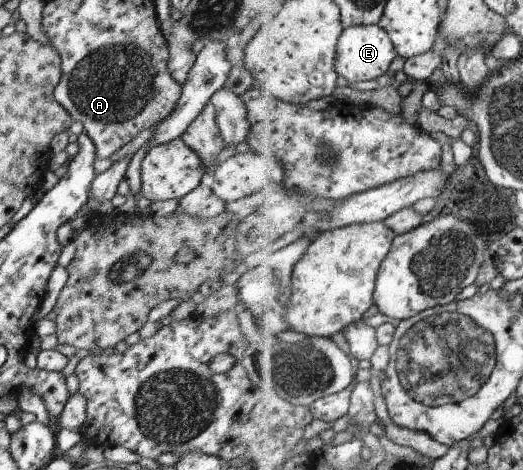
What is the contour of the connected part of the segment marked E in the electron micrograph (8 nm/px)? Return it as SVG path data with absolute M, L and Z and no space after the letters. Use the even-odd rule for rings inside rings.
M354 25L345 28L337 44L336 72L349 82L372 80L386 74L398 56L389 33L378 25Z

